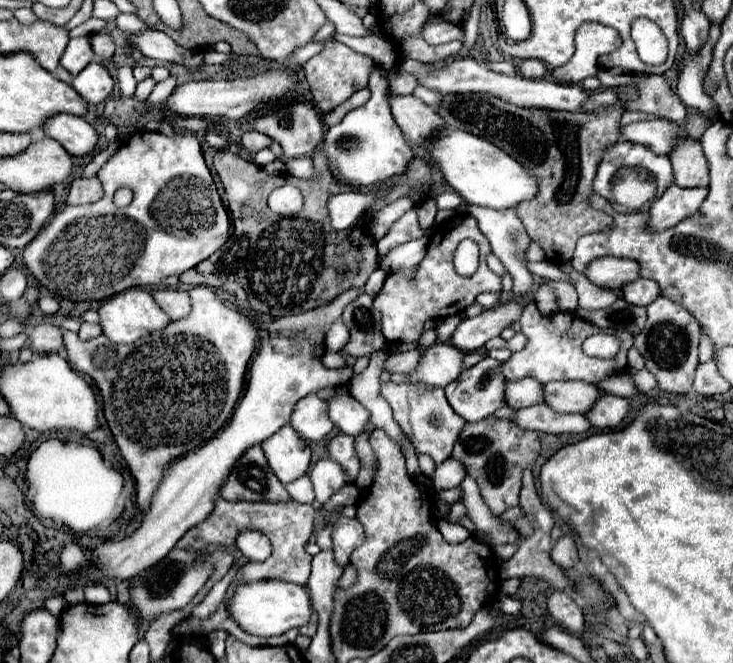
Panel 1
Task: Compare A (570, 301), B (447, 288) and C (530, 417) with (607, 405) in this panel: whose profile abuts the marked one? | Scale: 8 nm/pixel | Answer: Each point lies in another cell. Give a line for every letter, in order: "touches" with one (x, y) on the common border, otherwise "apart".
A: apart
B: apart
C: touches (587, 420)

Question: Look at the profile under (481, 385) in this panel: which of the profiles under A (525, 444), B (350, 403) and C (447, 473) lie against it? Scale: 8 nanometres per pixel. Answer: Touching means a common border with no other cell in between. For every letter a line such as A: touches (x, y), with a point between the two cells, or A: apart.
A: touches (478, 421)
B: apart
C: apart

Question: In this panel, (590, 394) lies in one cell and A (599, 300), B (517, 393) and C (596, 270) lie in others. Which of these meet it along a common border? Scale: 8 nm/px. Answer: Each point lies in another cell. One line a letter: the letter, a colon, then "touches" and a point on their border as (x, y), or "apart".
A: apart
B: touches (542, 392)
C: apart

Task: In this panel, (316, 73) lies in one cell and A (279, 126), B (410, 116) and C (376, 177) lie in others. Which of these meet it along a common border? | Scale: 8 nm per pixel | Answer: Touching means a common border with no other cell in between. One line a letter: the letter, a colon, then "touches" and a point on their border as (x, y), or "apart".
A: touches (315, 106)
B: apart
C: touches (369, 74)

